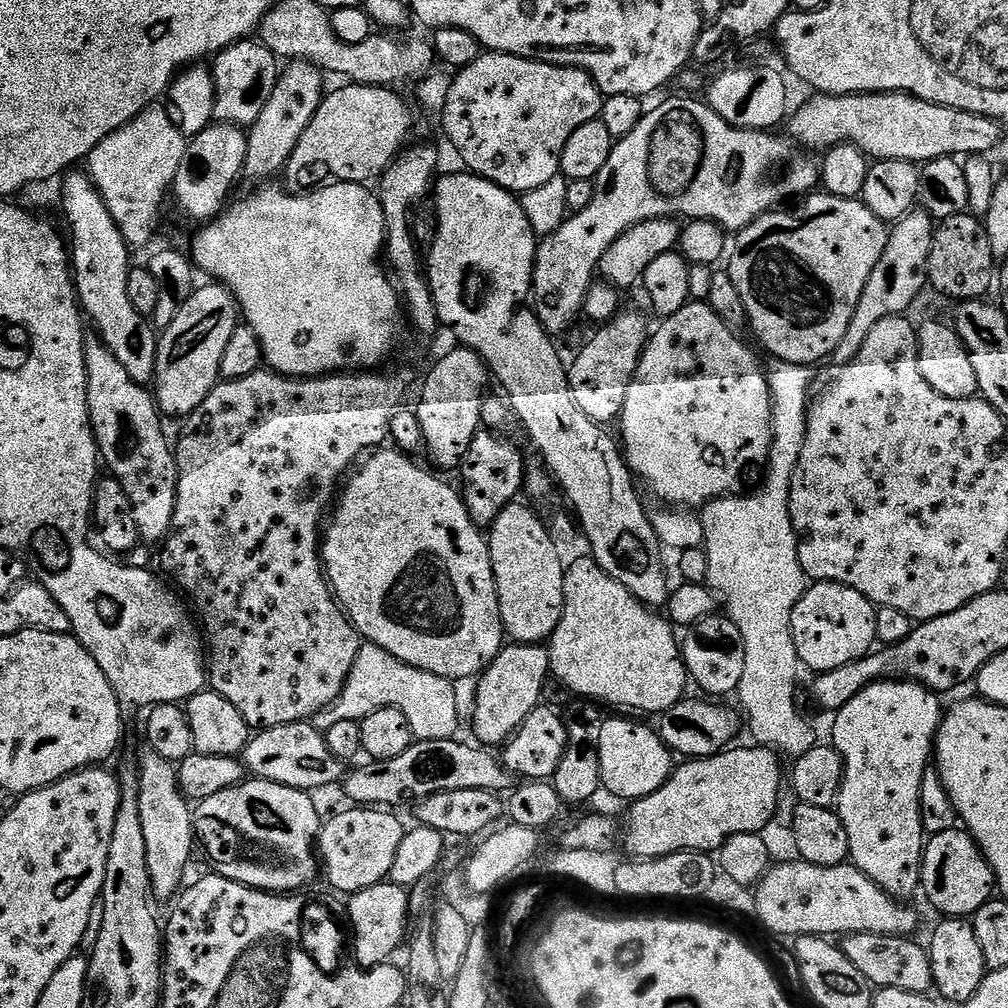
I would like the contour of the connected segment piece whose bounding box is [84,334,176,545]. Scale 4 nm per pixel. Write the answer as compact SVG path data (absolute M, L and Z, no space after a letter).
M95 334L85 335L84 338L84 361L86 362L86 390L88 391L88 413L90 414L90 422L92 423L92 433L96 439L96 451L99 459L109 468L111 479L122 482L122 490L126 490L126 495L130 497L130 506L134 510L134 522L138 522L138 534L141 541L146 545L156 544L168 539L169 532L172 531L172 519L174 518L174 510L176 509L176 454L173 445L168 444L168 440L164 437L164 428L160 425L162 421L162 413L154 399L153 393L147 387L138 382L134 382L134 378L130 378L130 374L126 374L126 369L123 368L122 362L118 362L118 358L114 358L114 354L110 354L110 350Z

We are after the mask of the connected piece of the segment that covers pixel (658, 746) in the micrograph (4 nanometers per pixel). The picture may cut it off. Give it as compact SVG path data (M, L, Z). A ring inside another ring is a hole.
M608 720L601 726L600 732L598 728L596 745L598 758L602 762L600 782L603 791L620 800L631 802L646 798L672 777L674 753L666 747L655 727L647 728L632 720Z

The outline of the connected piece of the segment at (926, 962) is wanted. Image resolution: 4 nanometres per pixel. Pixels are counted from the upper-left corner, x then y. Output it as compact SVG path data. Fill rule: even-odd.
M853 932L842 940L842 947L846 958L854 962L854 967L862 973L868 983L877 989L893 988L907 992L933 991L932 959L929 958L925 945L915 944L915 939L907 936L883 936L869 932Z

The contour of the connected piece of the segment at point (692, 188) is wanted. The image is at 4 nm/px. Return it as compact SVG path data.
M676 96L673 100L662 101L657 108L649 107L638 126L613 143L610 158L606 158L606 166L602 166L594 181L594 202L590 202L586 210L571 213L557 232L551 232L536 245L536 265L532 278L534 311L545 330L549 334L564 332L576 319L581 319L584 299L597 275L602 254L606 254L606 250L610 250L617 238L632 225L684 216L685 221L712 220L735 234L753 224L764 213L787 205L792 195L796 195L796 198L807 197L815 189L812 187L821 183L821 165L817 157L816 160L812 157L815 155L809 149L787 135L776 135L780 134L735 128L727 124L703 99Z

